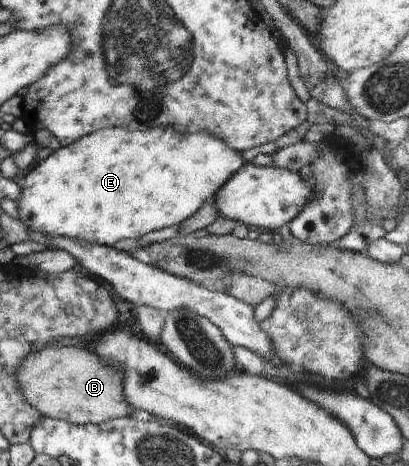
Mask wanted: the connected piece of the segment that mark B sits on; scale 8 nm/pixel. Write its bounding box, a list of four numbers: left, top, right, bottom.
[17,345,134,425]

